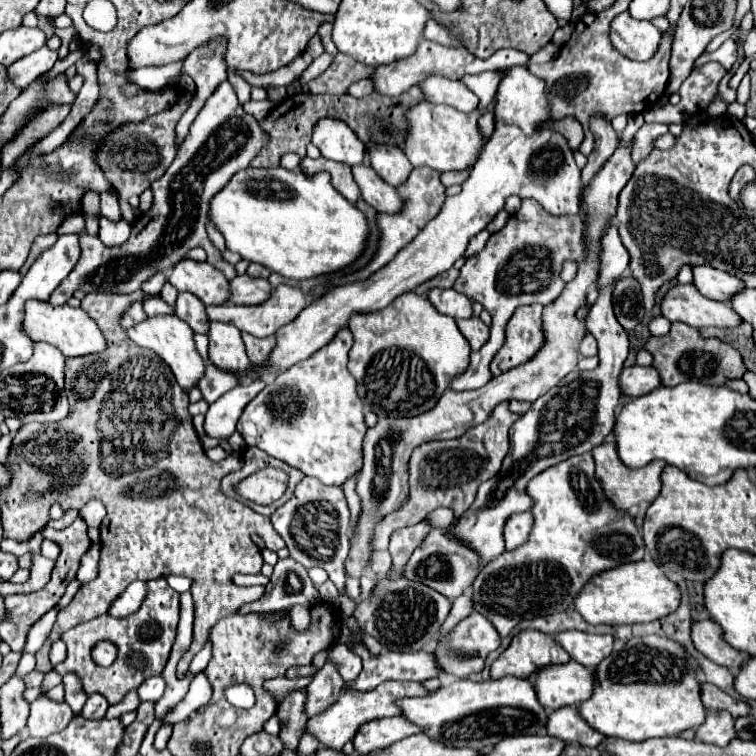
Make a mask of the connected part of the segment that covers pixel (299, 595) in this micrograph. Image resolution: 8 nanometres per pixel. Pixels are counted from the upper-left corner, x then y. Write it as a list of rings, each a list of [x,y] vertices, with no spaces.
[[[287,557],[287,559],[277,561],[263,597],[259,601],[243,605],[237,611],[237,615],[285,611],[293,607],[295,603],[311,607],[317,601],[321,601],[321,597],[307,575],[307,569],[299,565],[297,561],[291,561],[291,557]]]

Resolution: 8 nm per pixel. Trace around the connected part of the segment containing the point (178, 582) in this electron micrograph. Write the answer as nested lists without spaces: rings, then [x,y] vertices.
[[[170,575],[166,580],[169,586],[179,593],[189,591],[193,585],[191,579],[183,576]]]

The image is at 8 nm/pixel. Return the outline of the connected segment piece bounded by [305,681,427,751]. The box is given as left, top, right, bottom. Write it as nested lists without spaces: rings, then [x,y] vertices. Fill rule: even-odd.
[[[385,681],[383,685],[377,685],[377,689],[371,689],[371,691],[345,691],[345,693],[339,695],[339,701],[335,701],[335,705],[329,705],[323,713],[311,717],[305,725],[305,731],[311,733],[321,743],[321,747],[341,751],[341,747],[355,737],[359,725],[363,725],[371,719],[399,715],[401,711],[397,709],[395,699],[399,699],[399,697],[419,697],[419,695],[425,695],[425,693],[427,691],[423,689],[423,685],[413,683],[413,681]]]

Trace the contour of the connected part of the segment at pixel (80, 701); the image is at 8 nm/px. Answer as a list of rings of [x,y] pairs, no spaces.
[[[69,673],[69,675],[63,677],[63,685],[65,685],[65,701],[67,701],[67,705],[71,705],[71,711],[75,715],[81,715],[81,709],[83,709],[83,705],[87,701],[87,695],[81,689],[79,679],[73,673]]]

